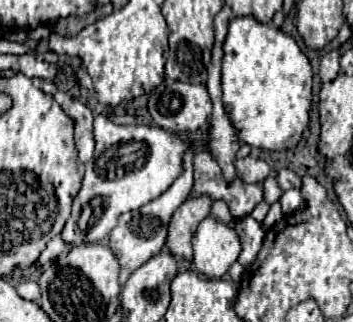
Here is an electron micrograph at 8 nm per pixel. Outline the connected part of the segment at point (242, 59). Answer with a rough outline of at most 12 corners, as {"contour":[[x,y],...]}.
{"contour":[[233,17],[223,107],[237,141],[297,147],[311,63],[297,41]]}

